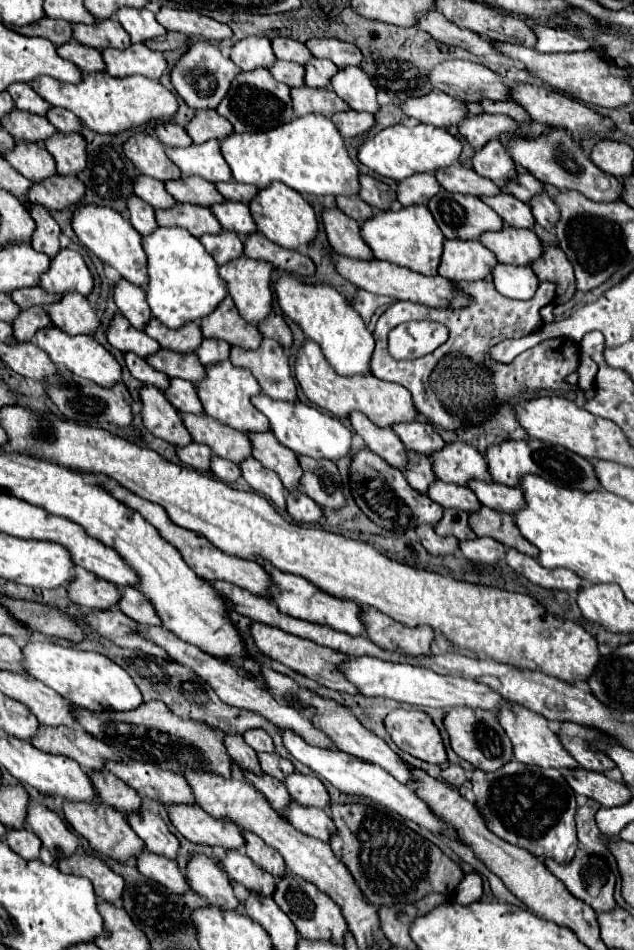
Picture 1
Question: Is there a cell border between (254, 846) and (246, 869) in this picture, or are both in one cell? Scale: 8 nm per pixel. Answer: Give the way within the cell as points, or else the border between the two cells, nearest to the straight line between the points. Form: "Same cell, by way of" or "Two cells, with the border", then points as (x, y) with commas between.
Two cells, with the border (244, 850), (255, 865), (258, 865), (263, 871), (270, 873), (277, 881)

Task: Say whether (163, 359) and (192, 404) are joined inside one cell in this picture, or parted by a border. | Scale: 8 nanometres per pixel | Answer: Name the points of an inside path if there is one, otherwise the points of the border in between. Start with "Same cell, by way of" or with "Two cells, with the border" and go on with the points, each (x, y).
Two cells, with the border (171, 378), (181, 378), (185, 381), (190, 381), (191, 383), (196, 384)

